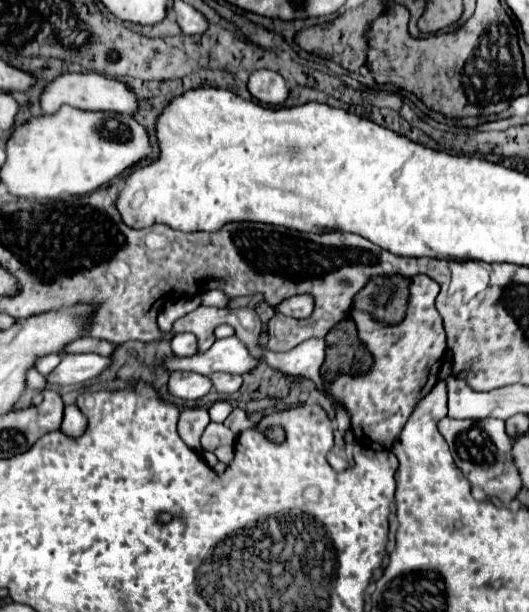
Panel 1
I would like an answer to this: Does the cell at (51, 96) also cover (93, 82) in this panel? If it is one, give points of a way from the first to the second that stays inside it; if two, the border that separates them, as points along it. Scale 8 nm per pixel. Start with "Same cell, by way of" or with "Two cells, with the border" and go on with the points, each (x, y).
Same cell, by way of (72, 92)

